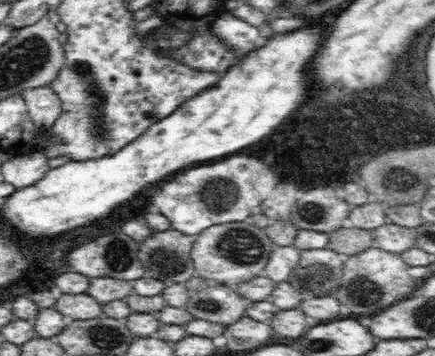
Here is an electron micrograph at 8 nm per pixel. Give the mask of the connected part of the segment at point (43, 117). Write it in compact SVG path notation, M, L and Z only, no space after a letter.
M48 86L22 89L18 94L24 98L29 123L33 121L37 127L52 125L62 113L60 98Z

